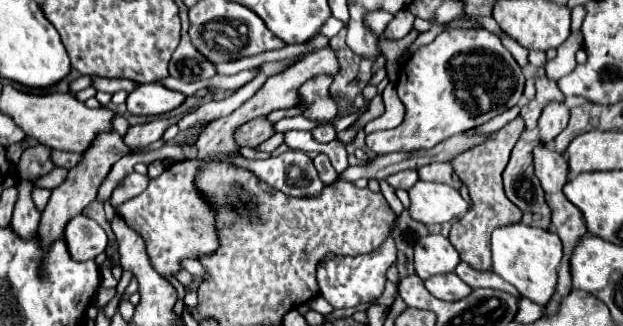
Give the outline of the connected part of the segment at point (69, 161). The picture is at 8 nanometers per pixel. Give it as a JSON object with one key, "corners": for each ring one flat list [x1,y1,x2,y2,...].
{"corners":[[52,149,50,159,56,167,64,167,64,169,72,169,82,161,80,153,66,153,66,151,58,151,58,149]]}

